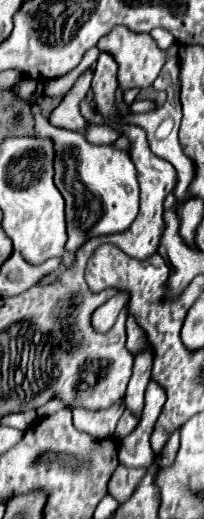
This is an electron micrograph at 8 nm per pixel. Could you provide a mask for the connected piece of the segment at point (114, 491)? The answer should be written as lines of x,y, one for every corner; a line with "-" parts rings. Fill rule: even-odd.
117,466
117,470
113,472
113,476
109,480
109,494
117,502
127,502
131,498
131,492
135,490
135,484
139,484
143,476
145,476
145,470
143,468
129,470
125,466

